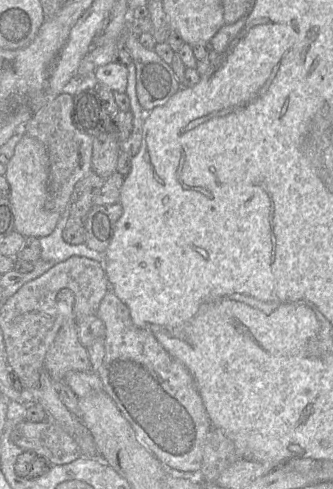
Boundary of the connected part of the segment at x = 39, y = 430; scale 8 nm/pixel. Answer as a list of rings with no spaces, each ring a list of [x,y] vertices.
[[[51,419],[44,422],[23,421],[15,426],[10,438],[24,451],[34,452],[52,465],[68,464],[82,456],[71,435]]]

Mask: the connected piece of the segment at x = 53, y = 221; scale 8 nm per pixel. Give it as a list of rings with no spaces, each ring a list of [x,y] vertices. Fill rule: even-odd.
[[[23,134],[6,165],[5,178],[10,186],[8,200],[14,210],[15,231],[24,237],[38,239],[50,235],[62,214],[45,207],[49,178],[49,157],[45,146],[36,138]]]

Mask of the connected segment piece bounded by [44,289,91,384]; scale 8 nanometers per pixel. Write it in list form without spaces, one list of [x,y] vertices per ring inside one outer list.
[[[62,289],[58,293],[58,306],[63,314],[63,323],[44,361],[44,368],[57,384],[63,382],[70,372],[91,370],[88,351],[78,338],[77,320],[73,314],[73,305],[73,292]]]

